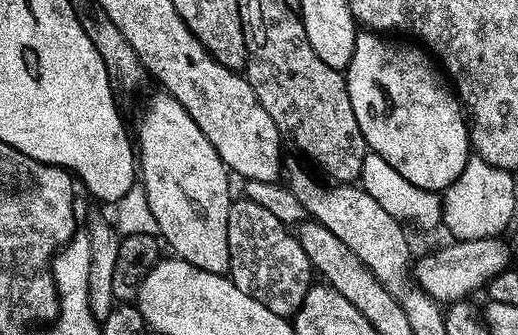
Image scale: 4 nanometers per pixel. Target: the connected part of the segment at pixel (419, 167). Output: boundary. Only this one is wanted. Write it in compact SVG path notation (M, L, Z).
M378 33L359 34L352 65L345 72L352 109L356 109L356 121L360 121L360 133L364 133L367 148L384 157L404 181L412 181L412 185L425 191L444 193L458 180L460 173L464 173L472 158L470 129L464 108L447 80L438 79L439 72L431 56L421 46L405 47L386 39L389 38Z

